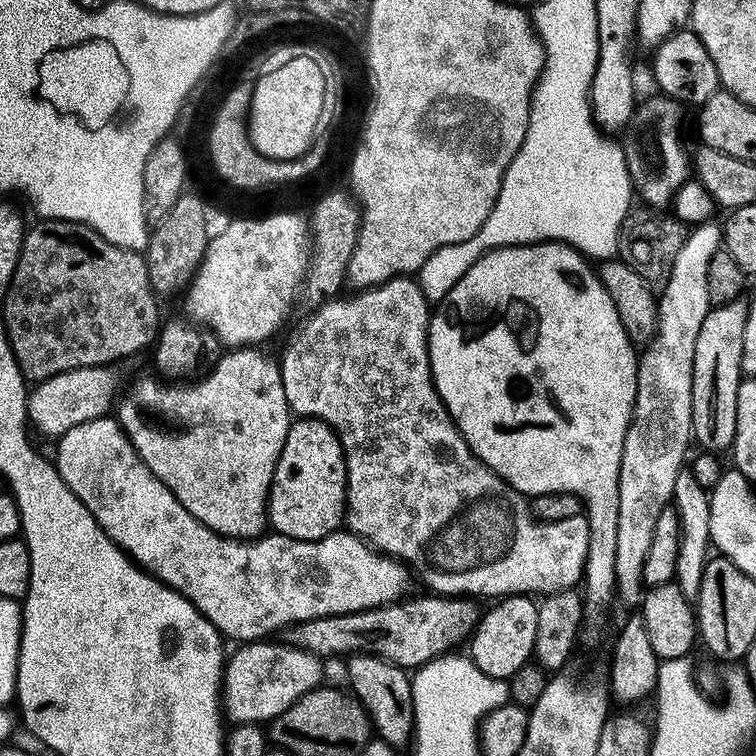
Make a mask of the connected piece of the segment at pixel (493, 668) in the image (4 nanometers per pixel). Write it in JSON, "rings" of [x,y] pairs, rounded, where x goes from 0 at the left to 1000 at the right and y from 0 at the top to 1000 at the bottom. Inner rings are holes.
{"rings":[[[676,787],[655,795],[647,810],[636,813],[623,843],[622,872],[648,897],[672,899],[706,868],[706,839],[712,839],[710,795],[702,787]]]}

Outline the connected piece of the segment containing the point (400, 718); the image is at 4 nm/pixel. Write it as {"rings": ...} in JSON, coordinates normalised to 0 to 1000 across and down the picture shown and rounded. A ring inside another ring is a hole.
{"rings":[[[466,865],[459,869],[460,899],[466,903],[464,919],[476,927],[487,942],[496,972],[525,992],[533,991],[548,972],[545,960],[545,902],[541,890],[511,876],[503,868]]]}

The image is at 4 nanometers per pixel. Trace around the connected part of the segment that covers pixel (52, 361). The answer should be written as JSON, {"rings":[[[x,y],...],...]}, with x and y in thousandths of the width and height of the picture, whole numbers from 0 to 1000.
{"rings":[[[58,288],[48,295],[53,296],[45,298],[44,302],[41,298],[32,308],[32,319],[24,341],[24,352],[19,357],[19,368],[13,373],[9,389],[3,394],[3,402],[5,402],[3,433],[8,437],[11,456],[16,459],[16,467],[24,479],[26,493],[30,495],[33,504],[52,505],[66,500],[71,495],[82,495],[104,487],[148,484],[155,480],[152,476],[164,476],[168,471],[188,464],[189,460],[200,462],[212,438],[214,417],[212,418],[212,407],[206,403],[209,392],[198,378],[196,353],[189,337],[135,315],[135,310],[130,310],[126,304],[118,302],[115,296],[104,296],[101,291],[65,291]]]}

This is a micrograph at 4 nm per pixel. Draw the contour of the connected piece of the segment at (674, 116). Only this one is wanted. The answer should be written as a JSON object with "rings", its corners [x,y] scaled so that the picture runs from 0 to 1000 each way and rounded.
{"rings":[[[877,124],[866,126],[843,136],[836,159],[824,176],[823,194],[840,258],[857,269],[853,271],[873,278],[911,237],[913,206],[905,202],[905,185],[899,181],[906,144],[898,132],[885,131]]]}

